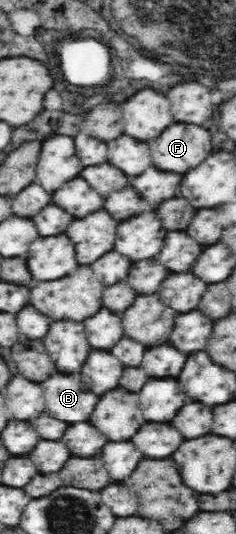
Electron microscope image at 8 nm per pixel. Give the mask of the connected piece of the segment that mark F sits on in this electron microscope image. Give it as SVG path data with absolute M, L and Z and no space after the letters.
M175 123L167 127L153 143L149 141L153 165L163 171L185 173L203 163L211 153L211 135L199 125Z

